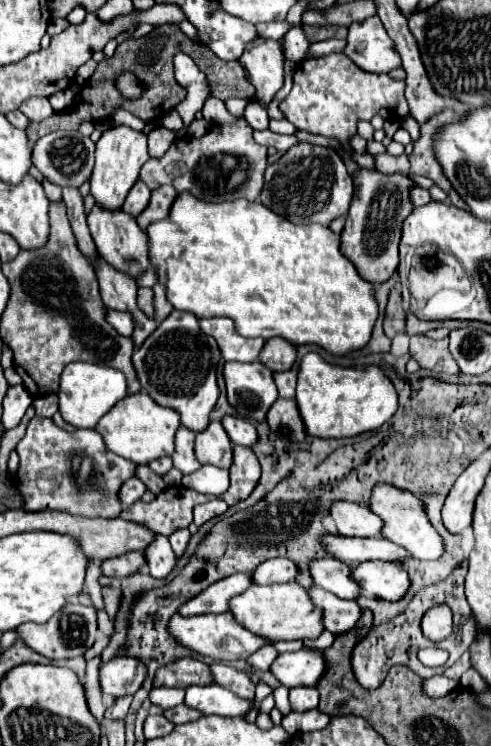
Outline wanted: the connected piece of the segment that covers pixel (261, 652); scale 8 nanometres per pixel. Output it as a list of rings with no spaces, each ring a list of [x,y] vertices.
[[[264,645],[264,647],[260,647],[258,651],[254,651],[246,661],[252,665],[252,667],[258,667],[258,669],[262,669],[262,671],[268,671],[270,669],[270,665],[272,665],[272,661],[276,659],[276,649],[272,647],[272,645]]]

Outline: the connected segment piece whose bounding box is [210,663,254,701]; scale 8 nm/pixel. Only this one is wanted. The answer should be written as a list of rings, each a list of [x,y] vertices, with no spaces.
[[[212,663],[210,665],[214,681],[222,687],[226,687],[228,691],[236,693],[242,699],[254,701],[254,683],[250,679],[250,675],[246,671],[228,667],[228,665],[220,665],[220,663]]]

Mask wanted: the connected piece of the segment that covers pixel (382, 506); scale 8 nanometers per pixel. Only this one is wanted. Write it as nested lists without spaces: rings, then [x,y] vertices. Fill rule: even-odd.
[[[376,483],[370,495],[370,511],[384,521],[382,537],[404,547],[414,559],[438,559],[442,555],[442,539],[428,521],[424,501],[416,493],[392,483]]]

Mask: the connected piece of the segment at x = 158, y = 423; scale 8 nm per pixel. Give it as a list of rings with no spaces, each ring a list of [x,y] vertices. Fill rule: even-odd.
[[[140,391],[134,395],[126,395],[124,401],[116,403],[116,407],[112,407],[112,411],[108,411],[104,419],[100,419],[96,429],[100,429],[100,435],[104,437],[110,451],[124,459],[130,459],[132,463],[148,465],[158,457],[168,457],[174,453],[176,431],[180,425],[180,415],[174,409],[158,405],[152,397],[146,395],[146,391]]]

